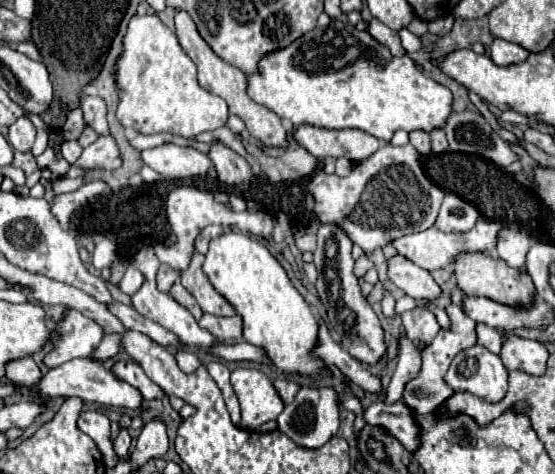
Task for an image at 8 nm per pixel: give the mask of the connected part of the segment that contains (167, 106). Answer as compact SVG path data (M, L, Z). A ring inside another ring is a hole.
M133 16L123 46L123 56L117 62L117 84L121 88L117 120L125 128L135 128L141 134L171 132L183 138L195 138L201 132L211 132L227 124L229 108L225 100L199 86L193 60L183 52L175 32L159 16Z

